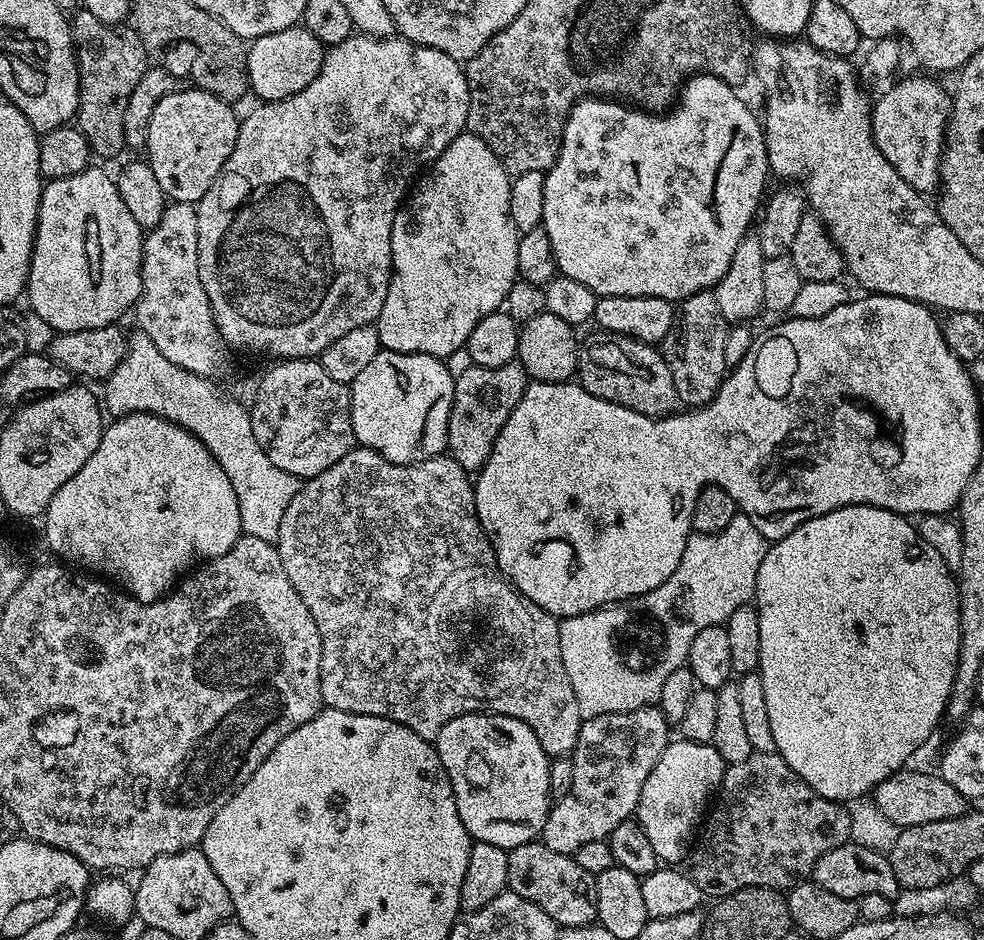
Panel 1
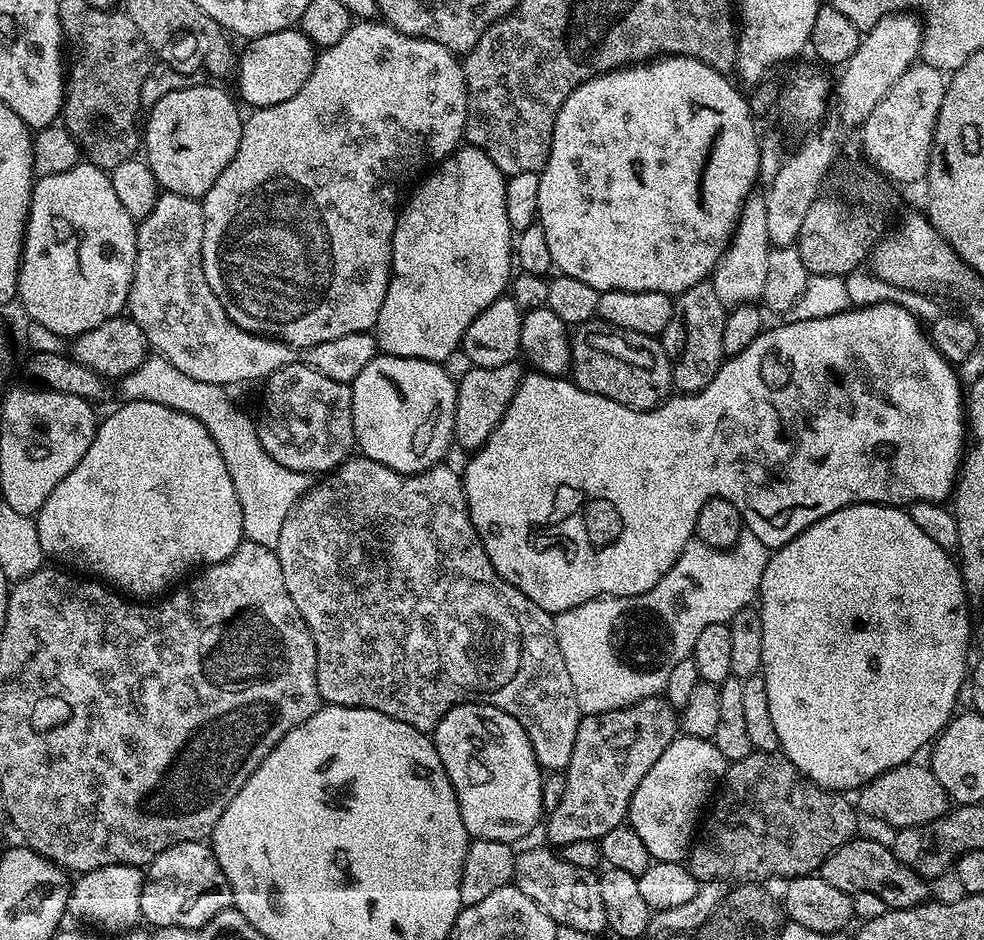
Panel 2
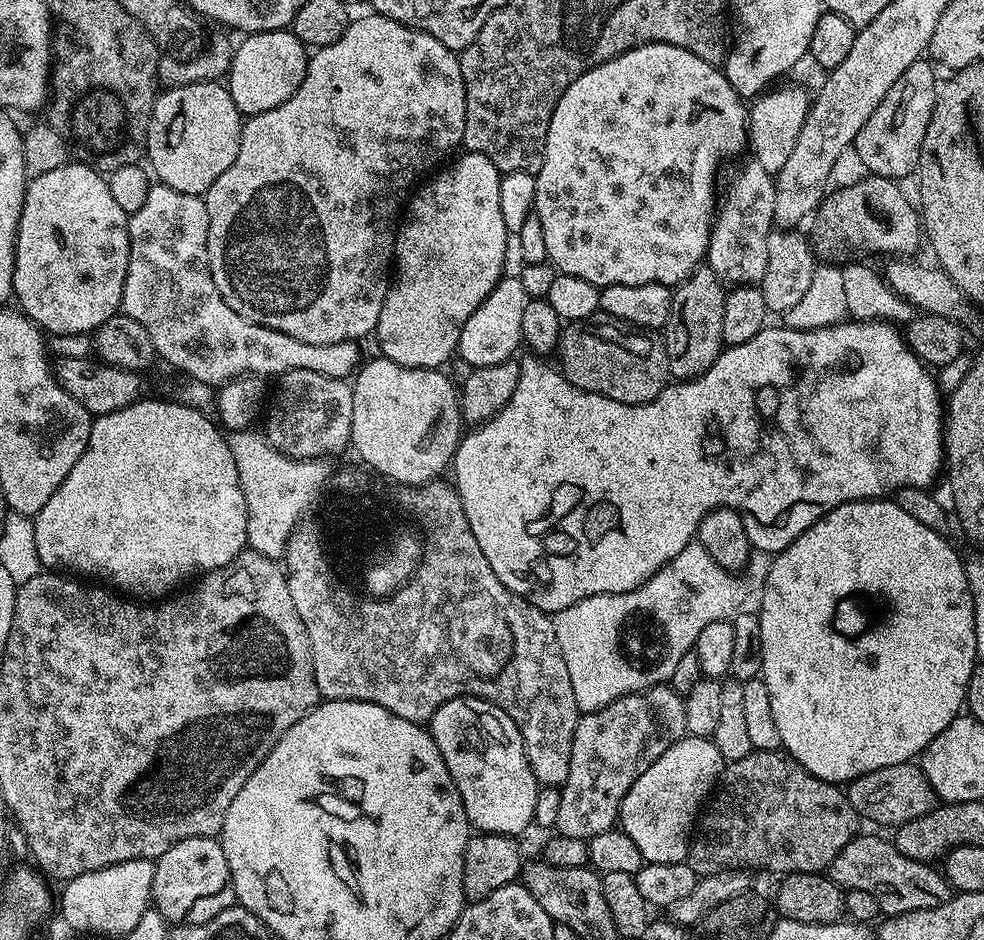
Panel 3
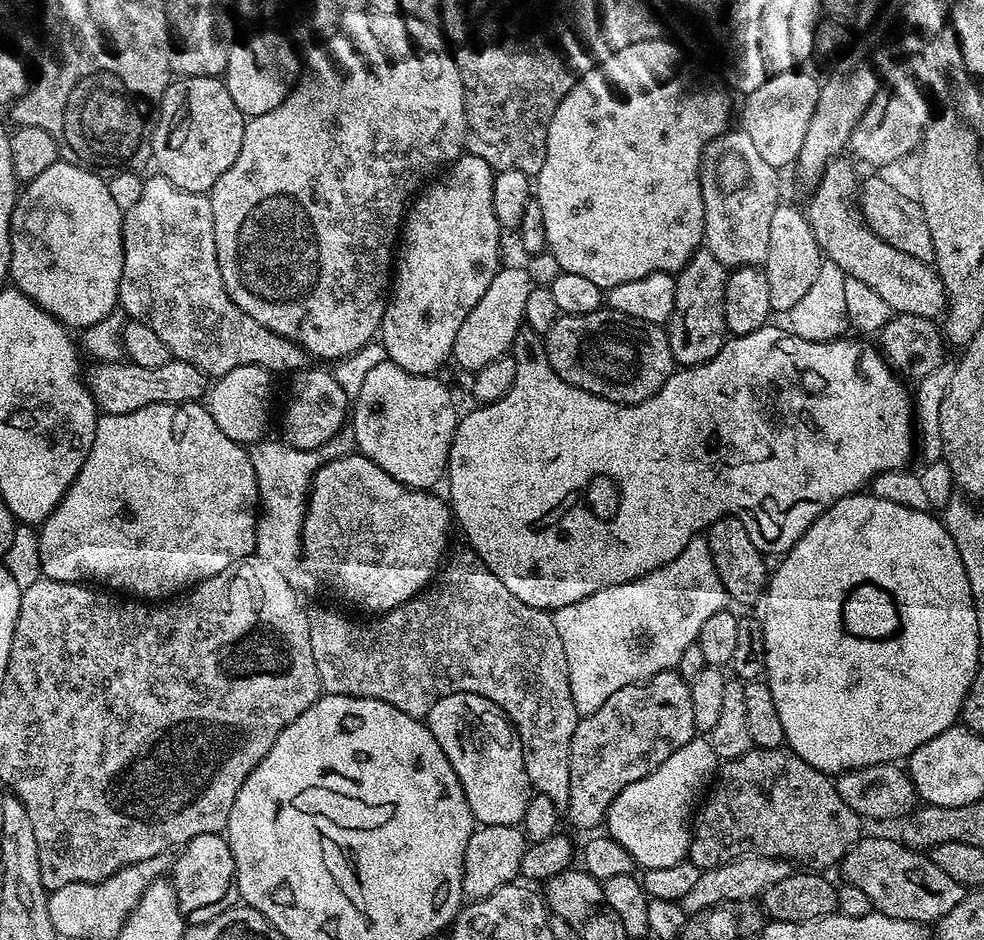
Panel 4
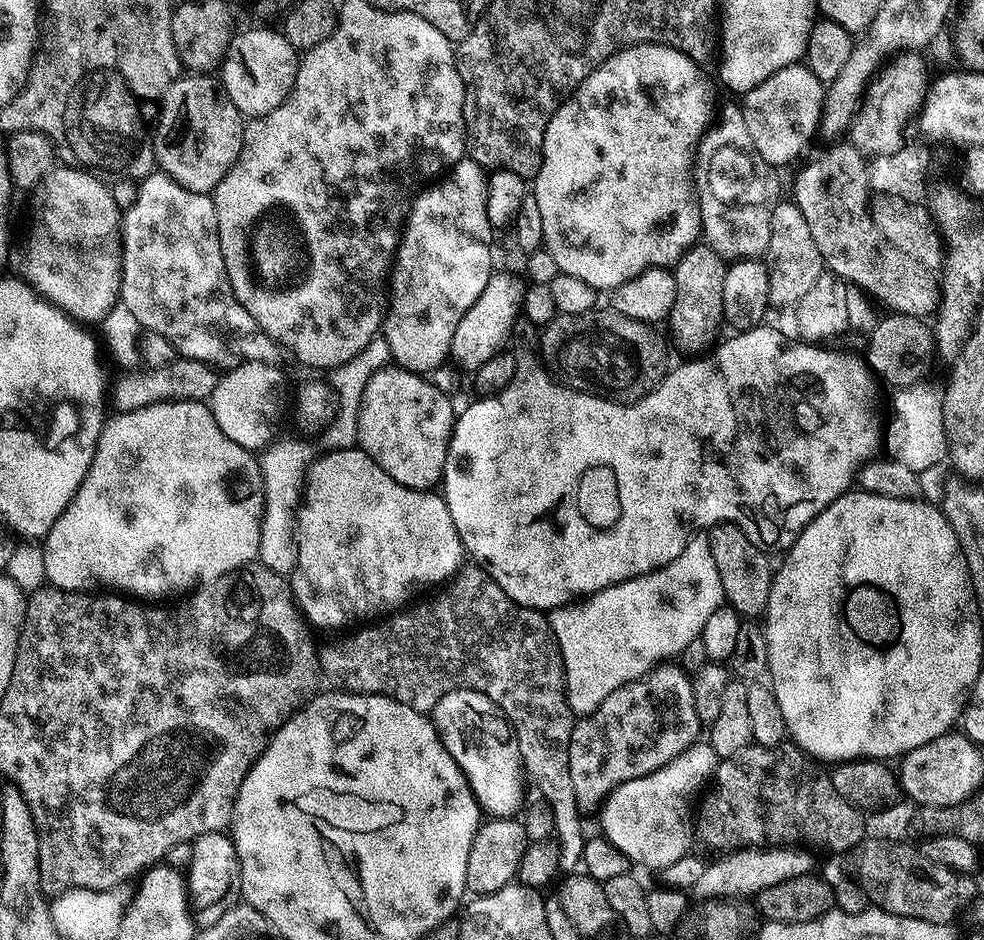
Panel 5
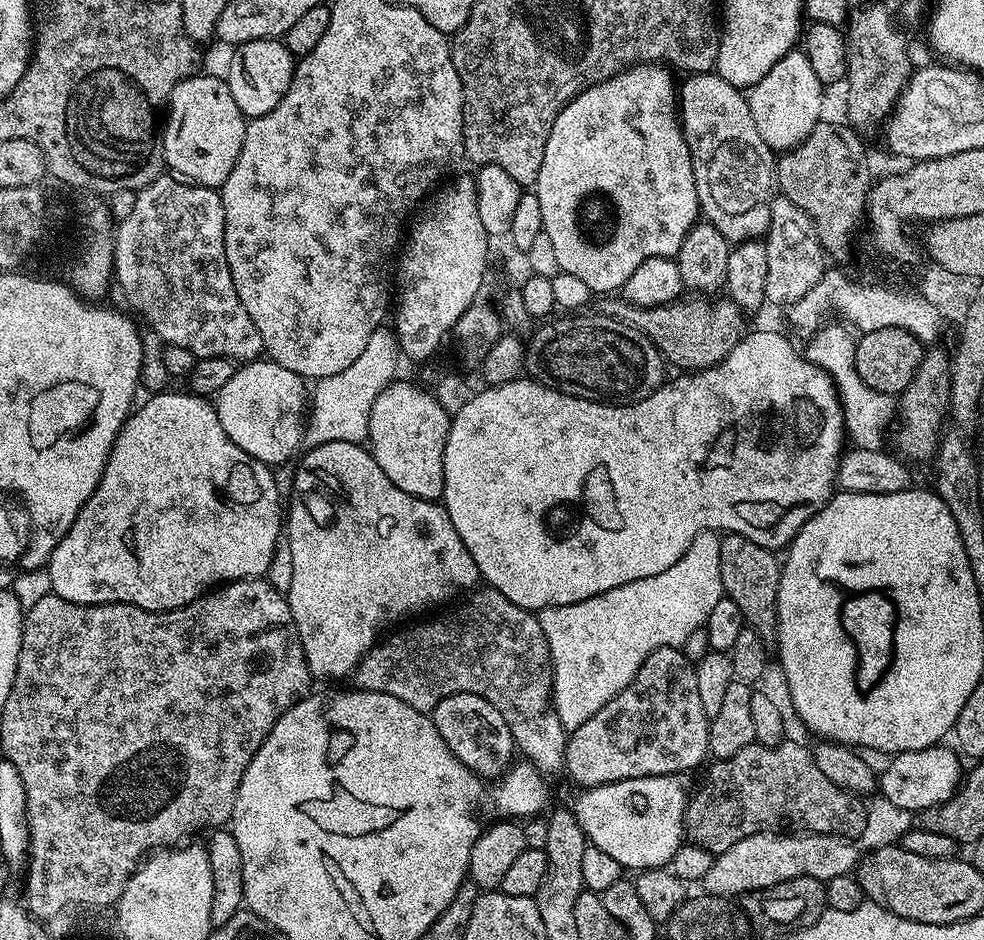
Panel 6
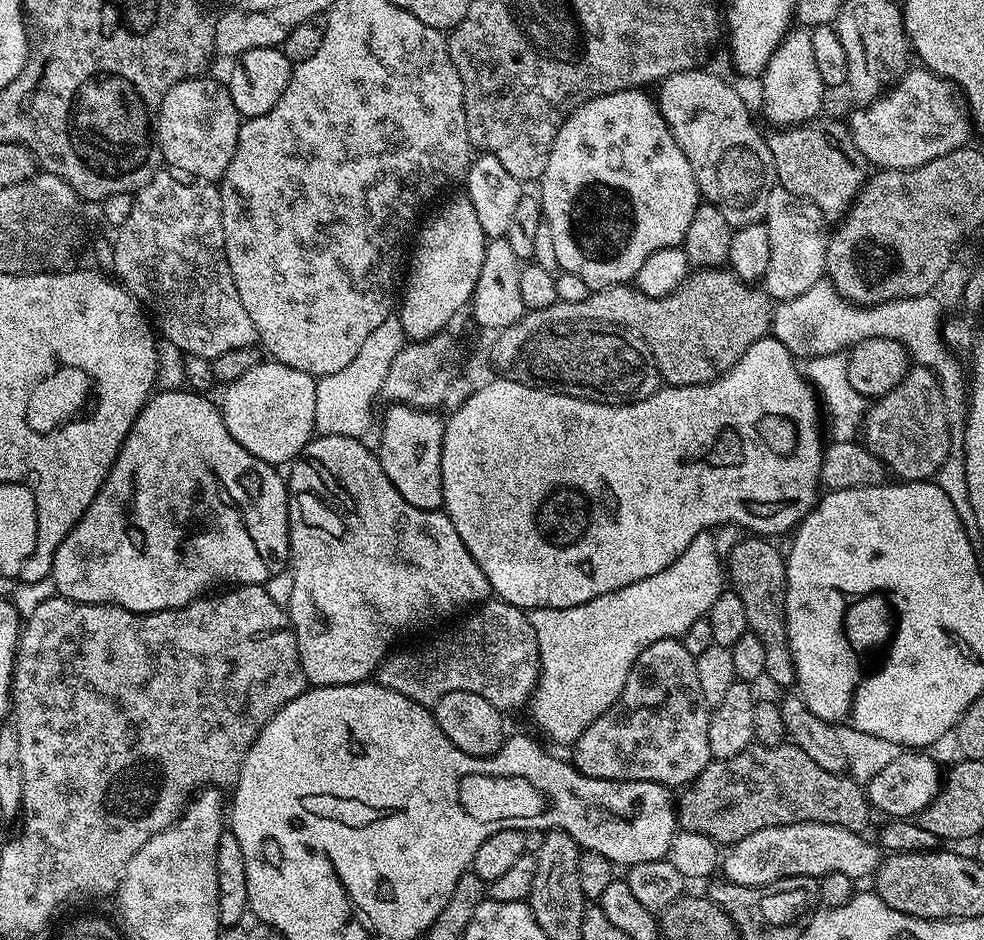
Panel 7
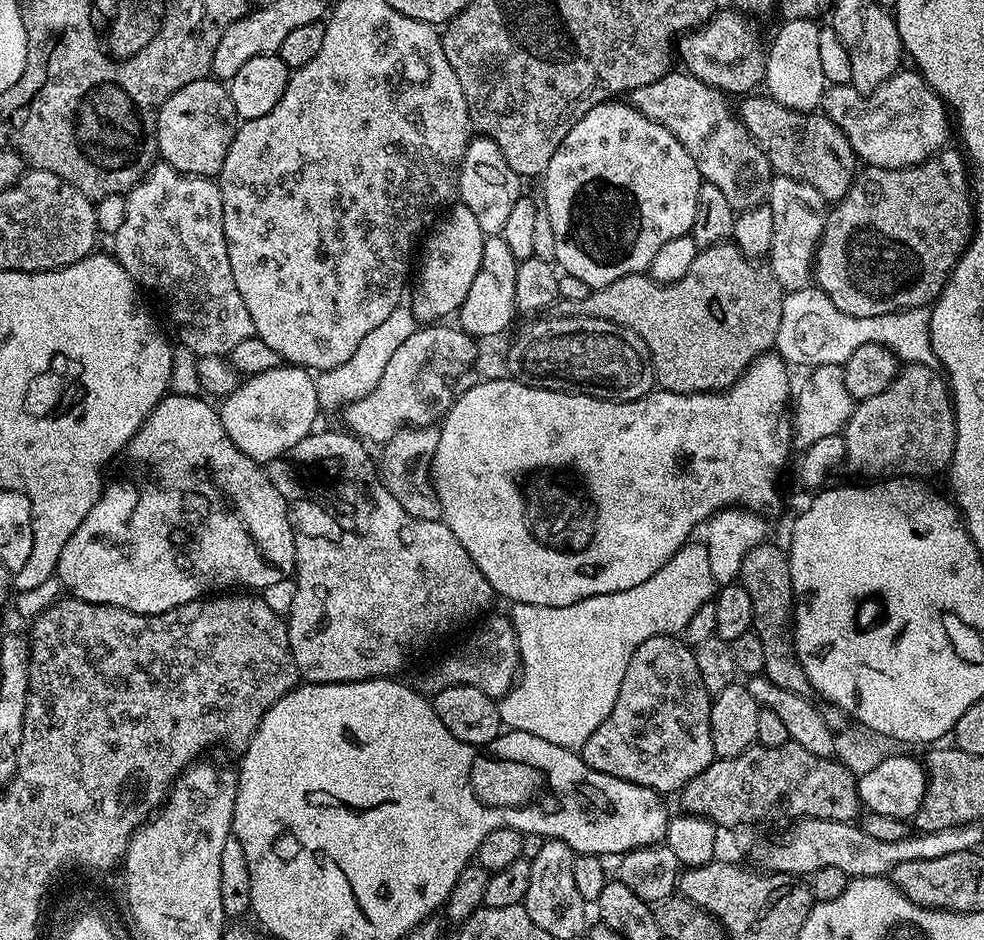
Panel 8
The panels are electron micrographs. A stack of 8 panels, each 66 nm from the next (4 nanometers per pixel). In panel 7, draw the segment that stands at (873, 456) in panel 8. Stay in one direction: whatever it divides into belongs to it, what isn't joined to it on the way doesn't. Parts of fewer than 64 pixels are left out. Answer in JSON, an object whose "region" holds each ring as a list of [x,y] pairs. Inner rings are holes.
{"region":[[[919,366],[909,367],[907,374],[890,390],[890,394],[873,399],[867,405],[862,429],[862,443],[868,448],[874,458],[878,458],[893,477],[901,481],[927,480],[935,477],[937,470],[950,454],[950,433],[945,419],[945,403],[942,402],[942,387],[938,378],[928,368]]]}

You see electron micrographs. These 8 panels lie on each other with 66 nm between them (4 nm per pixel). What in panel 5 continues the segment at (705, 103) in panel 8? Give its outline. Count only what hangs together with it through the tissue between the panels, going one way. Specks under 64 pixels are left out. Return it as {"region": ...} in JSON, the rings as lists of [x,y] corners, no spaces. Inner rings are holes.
{"region":[[[728,104],[724,108],[724,113],[719,113],[718,119],[705,131],[701,136],[699,144],[696,145],[694,153],[694,187],[696,190],[696,199],[700,205],[700,226],[702,229],[702,236],[706,243],[717,252],[725,262],[733,262],[735,260],[742,260],[747,257],[760,258],[767,253],[770,246],[770,222],[772,221],[772,215],[774,214],[774,206],[781,199],[780,196],[780,180],[776,177],[777,169],[766,163],[760,157],[760,154],[754,146],[754,138],[750,138],[750,134],[746,128],[746,122],[744,121],[744,113],[739,107],[736,108],[732,104]]]}

